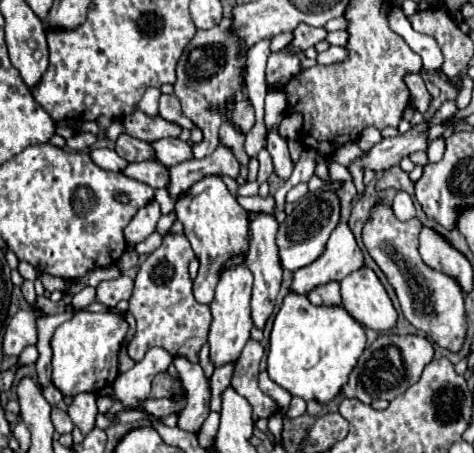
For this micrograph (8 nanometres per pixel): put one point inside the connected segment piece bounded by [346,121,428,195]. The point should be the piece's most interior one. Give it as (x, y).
(388, 152)

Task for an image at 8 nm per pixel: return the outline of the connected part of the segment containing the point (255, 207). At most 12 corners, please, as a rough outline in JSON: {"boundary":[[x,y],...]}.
{"boundary":[[238,197],[246,211],[264,209],[262,197]]}

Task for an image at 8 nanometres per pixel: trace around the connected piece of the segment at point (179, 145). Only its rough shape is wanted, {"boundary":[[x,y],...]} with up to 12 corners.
{"boundary":[[158,139],[150,145],[154,161],[164,167],[192,159],[180,139]]}

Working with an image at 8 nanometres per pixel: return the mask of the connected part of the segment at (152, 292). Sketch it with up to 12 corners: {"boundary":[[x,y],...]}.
{"boundary":[[184,233],[140,265],[132,361],[150,347],[198,361],[212,313],[192,292]]}

